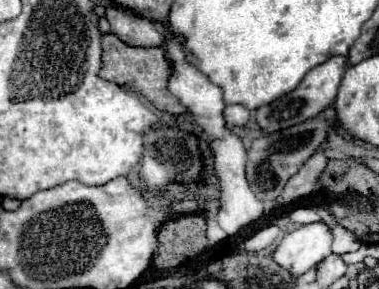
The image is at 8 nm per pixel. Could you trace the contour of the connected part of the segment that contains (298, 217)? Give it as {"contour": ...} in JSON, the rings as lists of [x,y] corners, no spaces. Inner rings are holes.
{"contour":[[[298,207],[290,213],[290,219],[294,223],[300,223],[300,225],[308,225],[308,223],[320,223],[322,217],[316,213],[316,209],[308,209],[308,207]]]}

